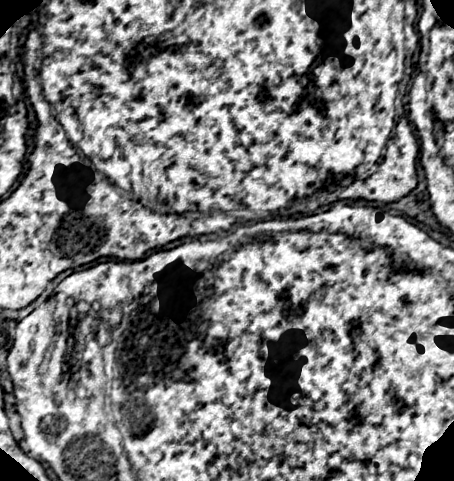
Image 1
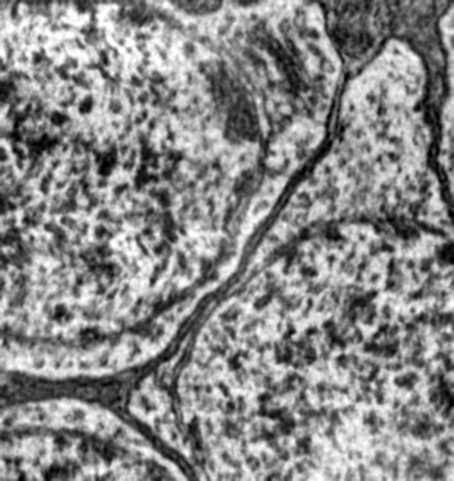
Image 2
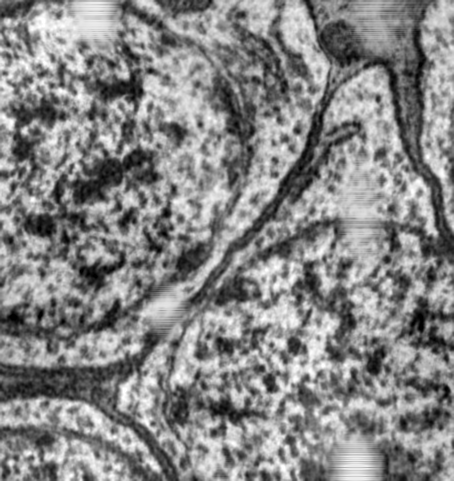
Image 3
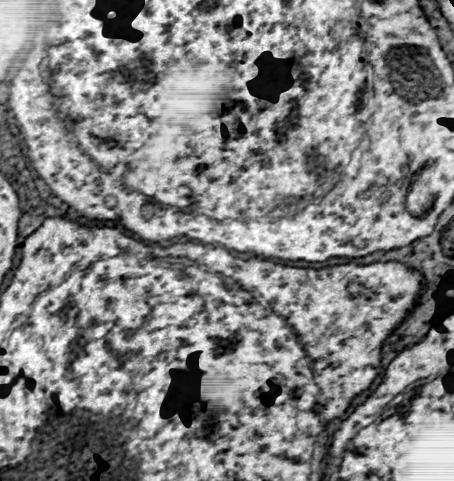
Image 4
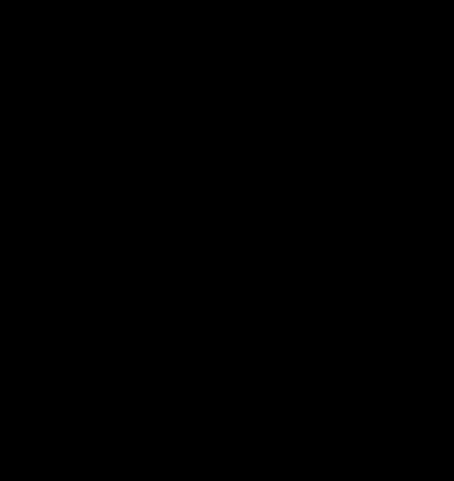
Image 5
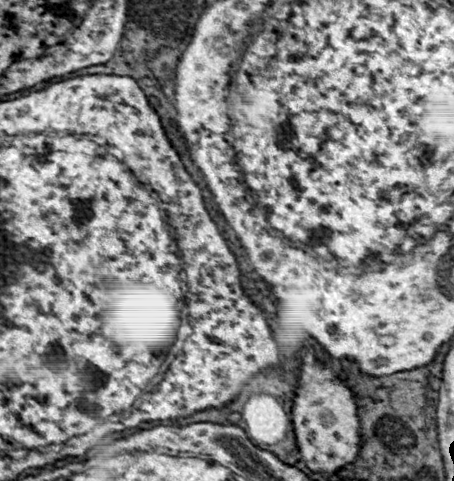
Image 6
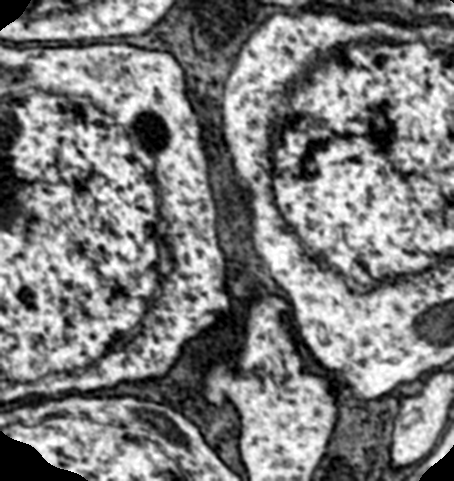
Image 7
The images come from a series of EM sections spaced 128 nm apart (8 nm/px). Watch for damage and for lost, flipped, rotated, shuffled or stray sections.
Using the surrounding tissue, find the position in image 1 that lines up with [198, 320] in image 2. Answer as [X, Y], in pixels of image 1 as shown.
[305, 208]

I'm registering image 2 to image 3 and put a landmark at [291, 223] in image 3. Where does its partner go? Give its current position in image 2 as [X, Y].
[301, 226]

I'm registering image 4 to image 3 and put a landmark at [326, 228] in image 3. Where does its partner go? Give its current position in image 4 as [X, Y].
[288, 319]

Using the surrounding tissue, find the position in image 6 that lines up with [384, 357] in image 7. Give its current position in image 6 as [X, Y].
[408, 314]

